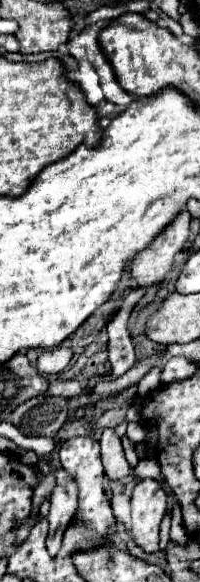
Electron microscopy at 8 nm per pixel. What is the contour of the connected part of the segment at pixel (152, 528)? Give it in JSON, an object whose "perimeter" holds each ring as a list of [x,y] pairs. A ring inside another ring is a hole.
{"perimeter":[[[145,478],[133,490],[131,536],[147,554],[159,550],[159,524],[167,510],[167,494],[157,480]]]}

